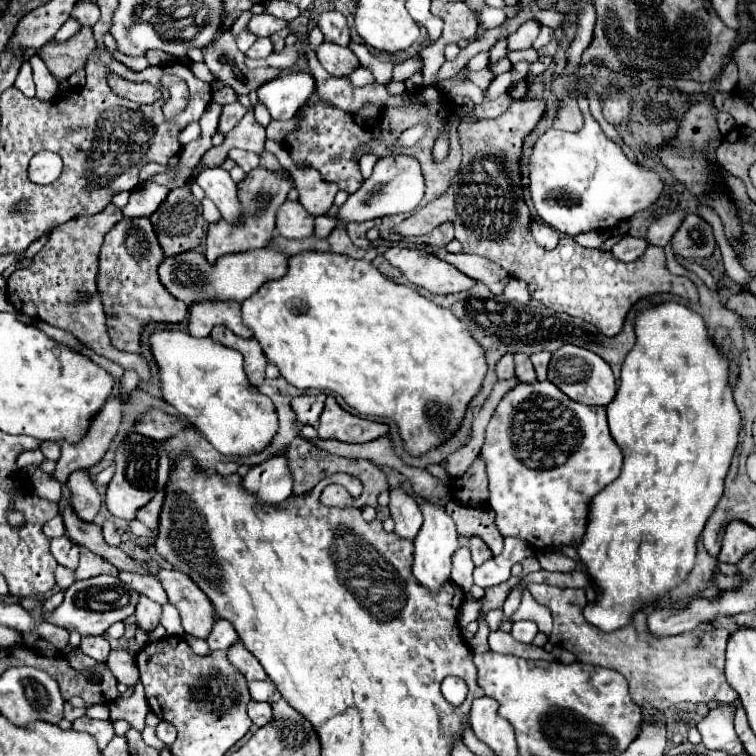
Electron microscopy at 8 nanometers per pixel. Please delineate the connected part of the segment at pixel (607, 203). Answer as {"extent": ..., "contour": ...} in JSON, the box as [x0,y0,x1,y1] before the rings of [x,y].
{"extent":[529,95,663,237],"contour":[[[580,95],[578,105],[584,116],[584,127],[577,133],[551,129],[539,137],[531,155],[529,189],[533,205],[549,227],[569,237],[585,231],[605,233],[619,221],[631,219],[637,211],[649,209],[663,193],[663,179],[625,157],[625,153],[605,137],[593,119],[588,99]]]}

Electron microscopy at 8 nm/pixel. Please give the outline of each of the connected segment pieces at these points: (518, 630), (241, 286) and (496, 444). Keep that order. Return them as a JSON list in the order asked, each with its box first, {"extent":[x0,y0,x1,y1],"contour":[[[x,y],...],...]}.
[{"extent":[511,621,537,643],"contour":[[[517,621],[517,623],[513,623],[511,635],[521,643],[531,643],[533,637],[537,635],[537,625],[535,625],[535,621]]]},{"extent":[159,245,289,305],"contour":[[[271,245],[247,253],[219,257],[219,263],[215,265],[209,265],[209,261],[203,255],[191,251],[181,253],[179,257],[167,257],[159,267],[159,279],[173,297],[181,299],[187,305],[199,301],[225,301],[225,299],[235,299],[241,303],[247,297],[251,297],[263,283],[281,279],[287,273],[287,261],[289,255],[285,255],[283,251],[275,251]]]},{"extent":[481,381,623,551],"contour":[[[537,381],[535,385],[515,385],[497,405],[489,427],[487,427],[487,437],[485,437],[485,445],[481,449],[481,457],[485,461],[487,467],[487,475],[489,475],[489,505],[495,509],[497,513],[497,527],[501,531],[503,537],[519,537],[525,539],[535,551],[543,551],[543,549],[553,549],[553,547],[575,547],[581,543],[583,535],[585,535],[585,527],[587,527],[587,515],[589,515],[589,503],[591,499],[605,489],[611,481],[615,481],[621,473],[621,465],[623,465],[623,453],[619,449],[619,445],[613,441],[609,427],[607,427],[607,415],[603,409],[595,409],[595,407],[587,407],[581,405],[577,401],[571,401],[567,395],[563,395],[551,381]]]}]

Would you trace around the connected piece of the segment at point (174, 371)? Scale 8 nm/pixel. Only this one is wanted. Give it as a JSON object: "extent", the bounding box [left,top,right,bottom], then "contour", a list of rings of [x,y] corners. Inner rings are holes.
{"extent":[151,329,279,457],"contour":[[[177,329],[155,331],[151,335],[151,347],[159,365],[165,401],[187,417],[187,421],[197,427],[219,453],[249,457],[271,445],[279,429],[277,413],[271,399],[247,381],[241,353],[215,343],[209,337],[197,339]]]}

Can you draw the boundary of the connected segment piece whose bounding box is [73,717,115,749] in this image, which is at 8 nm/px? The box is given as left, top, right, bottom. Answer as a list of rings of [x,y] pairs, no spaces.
[[[89,717],[75,719],[73,721],[73,729],[75,731],[85,731],[85,733],[93,735],[97,745],[99,745],[99,749],[103,749],[111,741],[111,737],[115,735],[111,721],[97,721],[97,719],[89,719]]]

